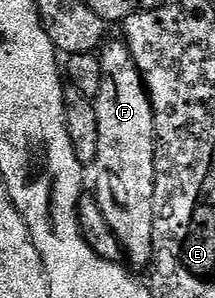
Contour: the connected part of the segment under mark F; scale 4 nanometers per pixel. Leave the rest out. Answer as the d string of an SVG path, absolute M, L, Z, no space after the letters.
M121 39L112 40L101 49L98 56L100 90L92 100L99 126L99 150L92 165L94 188L98 191L99 210L106 212L110 208L110 216L114 219L110 224L110 232L118 239L119 246L126 251L126 256L130 259L131 264L129 267L131 269L146 268L150 264L150 259L155 259L156 256L154 250L154 233L156 231L156 225L154 225L154 216L156 217L154 202L154 111L150 105L150 96L146 93L146 83L142 81L142 75L128 50L128 46Z

